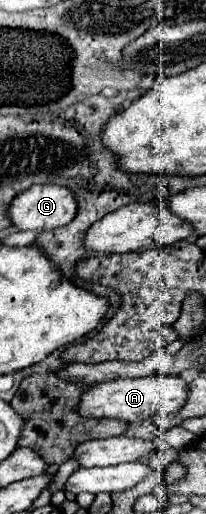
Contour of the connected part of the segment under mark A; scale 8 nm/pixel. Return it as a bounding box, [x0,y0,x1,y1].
[81,376,189,422]

